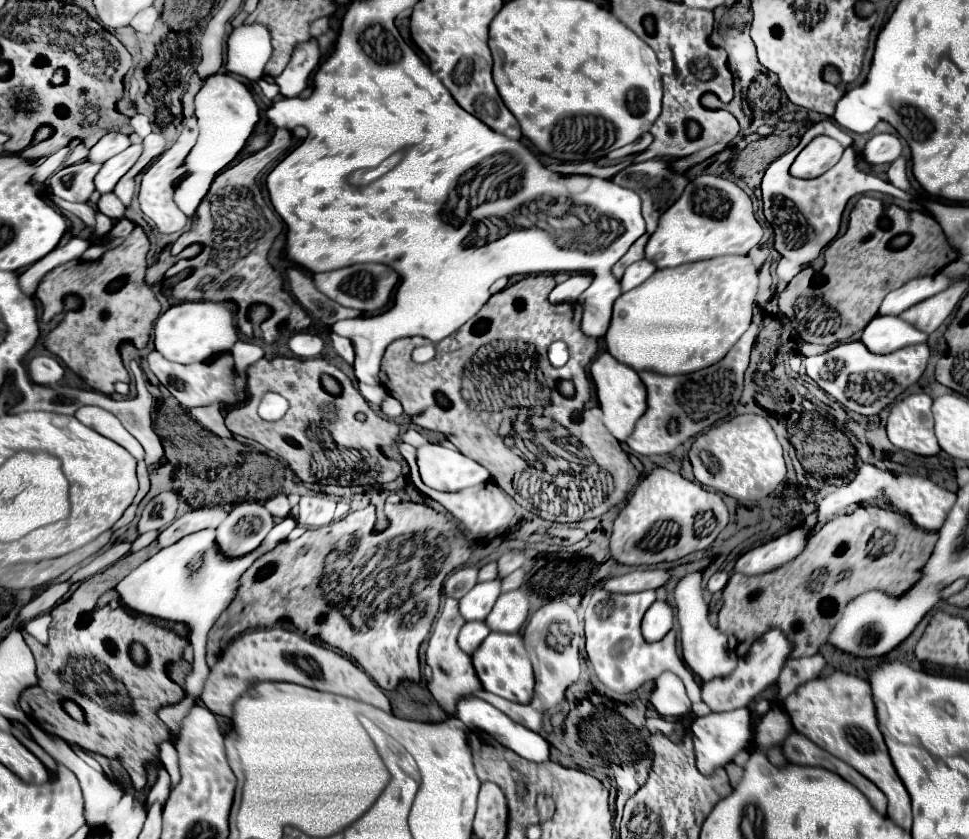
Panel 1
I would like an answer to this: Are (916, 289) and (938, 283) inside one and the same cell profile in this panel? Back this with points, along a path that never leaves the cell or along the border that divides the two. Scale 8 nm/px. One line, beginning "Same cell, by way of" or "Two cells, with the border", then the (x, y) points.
Same cell, by way of (938, 284)

